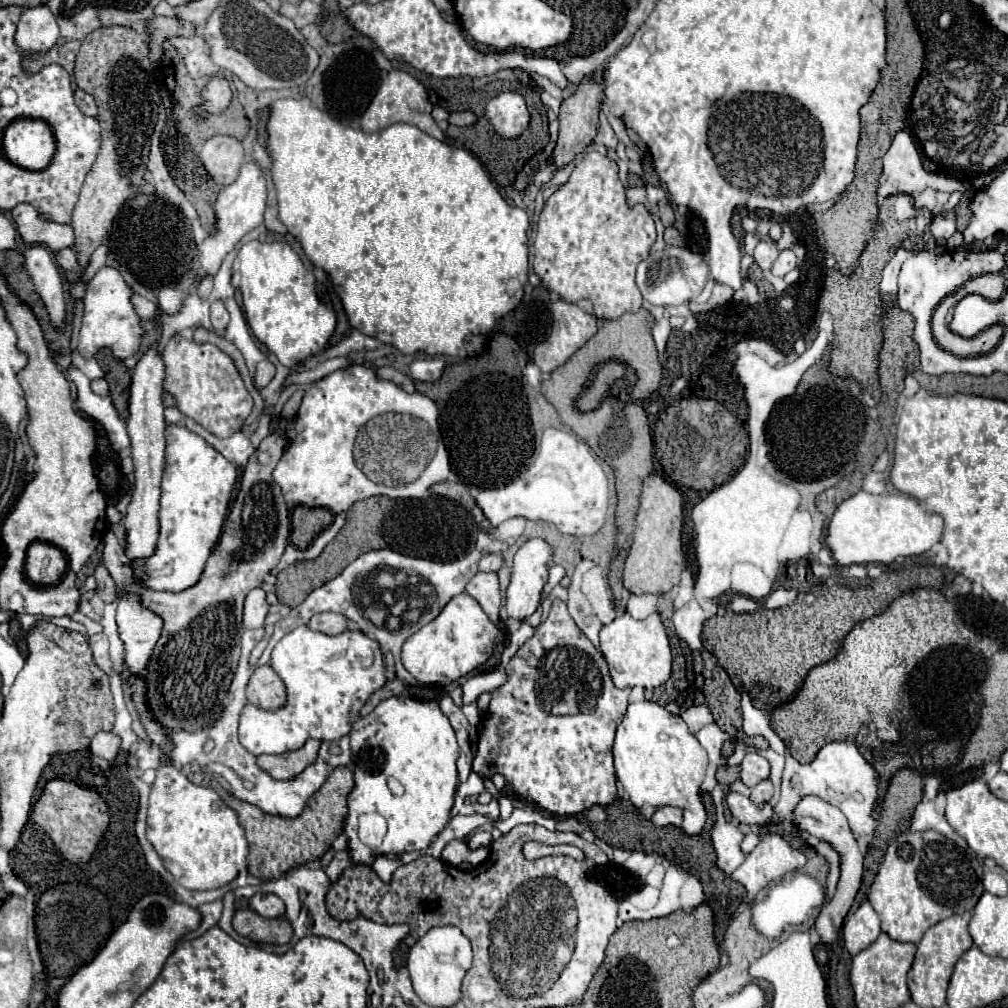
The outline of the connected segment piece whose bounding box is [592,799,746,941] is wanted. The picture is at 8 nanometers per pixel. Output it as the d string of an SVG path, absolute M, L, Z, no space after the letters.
M616 799L614 803L610 803L606 807L606 819L602 823L592 823L592 831L596 837L600 837L602 841L606 841L612 847L658 853L658 855L664 855L666 859L670 859L670 863L674 863L676 867L684 869L686 873L696 875L704 887L706 903L714 909L716 941L722 941L728 923L732 921L732 917L740 911L740 907L746 901L746 889L738 881L726 877L724 871L716 865L716 851L712 847L708 831L702 831L700 835L686 835L682 829L678 829L674 825L656 827L654 823L650 823L650 819L642 817L630 801L622 801L622 799Z

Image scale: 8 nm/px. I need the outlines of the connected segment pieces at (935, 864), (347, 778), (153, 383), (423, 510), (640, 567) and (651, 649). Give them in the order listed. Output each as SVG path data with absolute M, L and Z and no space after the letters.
M906 831L886 849L868 901L880 915L884 933L894 941L918 943L922 935L942 919L972 911L982 893L982 867L974 855L956 847L936 831Z
M336 767L330 773L330 779L322 785L322 789L316 791L308 799L308 805L304 807L302 815L298 815L294 819L286 819L286 817L278 817L278 815L268 815L268 813L260 811L258 807L236 799L222 787L216 787L216 791L226 801L226 805L236 811L238 821L246 831L246 839L250 845L250 855L248 855L250 875L264 879L264 881L280 879L284 873L288 873L294 867L300 867L308 861L322 859L322 855L332 847L332 841L344 829L344 819L348 813L346 799L352 789L354 789L352 771L348 767Z
M150 349L136 365L130 387L130 417L128 417L128 435L132 441L132 459L136 471L136 485L132 491L132 503L128 505L128 513L124 517L124 525L128 531L126 539L126 555L130 561L136 557L146 557L154 553L154 543L158 539L158 507L160 507L160 481L166 465L164 459L164 405L162 405L162 387L164 381L164 363L158 349Z
M384 495L368 497L350 507L346 525L316 559L298 561L278 573L276 595L280 603L296 607L306 599L310 591L340 575L340 571L350 561L354 561L362 551L370 549L390 547L404 555L418 555L422 559L442 561L462 557L470 549L470 521L474 519L464 507L460 507L452 499L438 495L428 495L422 499L388 499Z
M650 475L644 481L640 509L636 515L636 529L632 547L624 567L624 587L630 593L666 593L678 585L684 567L682 553L682 497L674 485L660 475Z
M628 613L616 617L610 625L604 625L600 631L600 651L608 661L614 685L620 689L634 685L654 689L666 683L670 677L672 667L670 641L658 613L652 613L642 621L632 619Z

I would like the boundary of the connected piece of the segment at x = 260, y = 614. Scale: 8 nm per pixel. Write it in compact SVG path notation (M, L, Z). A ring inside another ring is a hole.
M256 587L252 589L248 595L246 595L246 601L244 601L244 627L248 629L258 629L264 625L264 619L266 619L266 613L268 613L268 603L266 603L266 593L262 587Z

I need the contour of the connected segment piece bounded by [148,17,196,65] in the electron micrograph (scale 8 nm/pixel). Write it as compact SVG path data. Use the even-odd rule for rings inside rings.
M152 17L148 19L148 47L150 47L150 61L156 65L162 59L162 43L168 37L176 35L192 35L196 33L196 27L182 21L182 19L170 19L170 17Z

